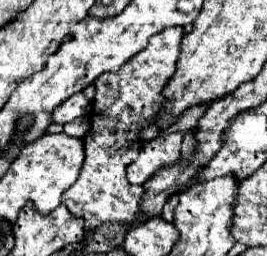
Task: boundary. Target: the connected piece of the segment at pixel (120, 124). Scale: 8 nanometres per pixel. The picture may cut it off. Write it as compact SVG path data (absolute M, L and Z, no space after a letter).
M169 27L169 31L161 31L161 35L149 39L145 51L129 59L129 63L125 63L119 73L101 75L101 79L95 83L95 99L89 113L91 129L83 137L85 161L81 175L61 195L63 205L75 217L83 219L87 231L99 227L105 221L131 223L139 215L143 187L133 187L125 177L125 169L139 155L139 131L147 125L149 119L157 117L163 107L163 87L175 73L181 39L183 27Z

